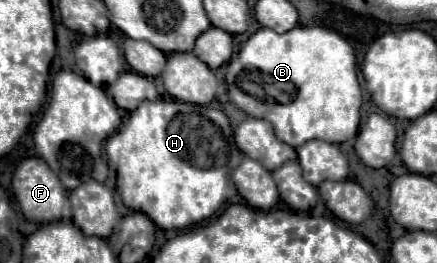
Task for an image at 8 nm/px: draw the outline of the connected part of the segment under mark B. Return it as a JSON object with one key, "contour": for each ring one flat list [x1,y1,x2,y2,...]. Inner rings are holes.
{"contour":[[297,25,287,33,277,33,261,27,243,43,237,59,229,63,225,79,259,101,293,103,289,135,277,135,279,141,291,147,299,147,311,139,343,143,357,135,361,87,355,71,355,51,331,29]]}

